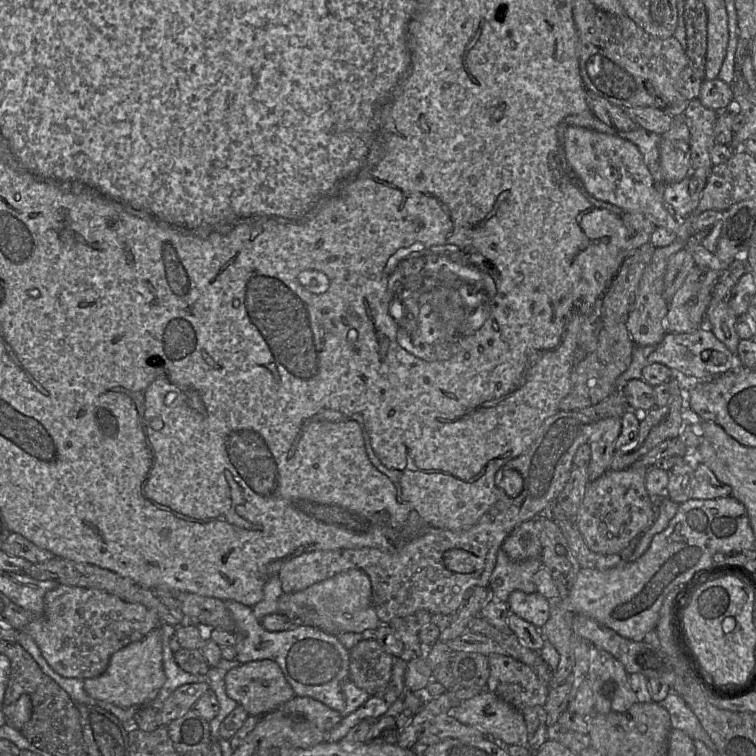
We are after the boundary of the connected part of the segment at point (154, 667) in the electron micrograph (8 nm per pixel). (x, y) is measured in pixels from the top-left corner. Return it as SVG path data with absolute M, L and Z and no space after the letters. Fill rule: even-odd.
M158 625L142 640L133 642L114 653L107 669L99 676L84 679L84 690L93 699L120 707L144 706L153 700L165 682L162 660L162 638Z

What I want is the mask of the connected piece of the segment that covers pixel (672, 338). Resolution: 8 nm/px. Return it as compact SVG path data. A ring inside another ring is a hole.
M701 327L692 333L666 333L662 341L657 345L638 346L634 345L632 359L629 367L617 379L617 388L622 388L631 379L640 379L642 370L648 363L660 363L667 366L684 381L707 381L721 376L737 365L737 358L729 349L715 336L708 327ZM713 350L726 356L724 364L715 364L705 361L702 357L704 351Z

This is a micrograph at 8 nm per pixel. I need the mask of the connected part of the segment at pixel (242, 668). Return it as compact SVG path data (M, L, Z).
M268 659L243 663L228 671L225 677L225 690L229 698L242 706L249 716L257 717L277 710L295 696L280 666Z

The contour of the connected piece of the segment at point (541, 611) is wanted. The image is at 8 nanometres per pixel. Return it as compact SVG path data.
M515 590L509 595L507 603L512 613L540 628L549 619L552 601L538 592L527 594Z

